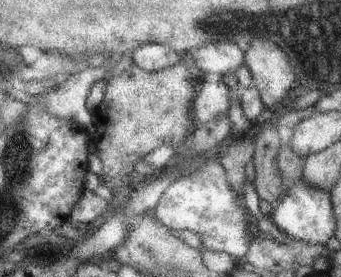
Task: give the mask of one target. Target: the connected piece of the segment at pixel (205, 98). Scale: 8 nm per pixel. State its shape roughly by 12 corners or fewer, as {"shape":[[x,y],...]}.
{"shape":[[223,82],[195,86],[190,114],[201,125],[229,110]]}

